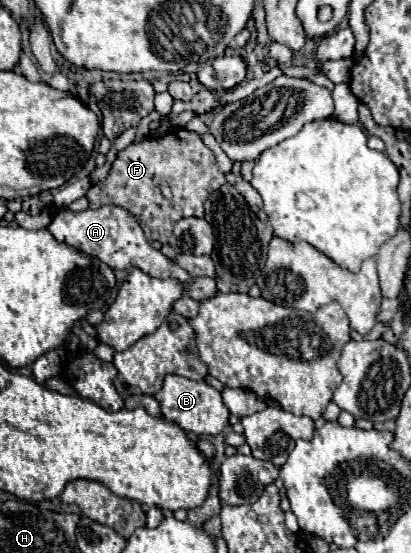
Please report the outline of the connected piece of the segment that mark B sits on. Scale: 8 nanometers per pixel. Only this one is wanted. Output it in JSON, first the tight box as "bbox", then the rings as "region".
{"bbox":[154,375,228,435],"region":[[[168,375],[164,377],[162,389],[154,395],[154,399],[160,403],[160,411],[168,421],[178,423],[184,431],[196,433],[196,435],[218,435],[228,425],[228,409],[222,403],[220,391],[210,387],[206,381],[190,381],[186,377]]]}

